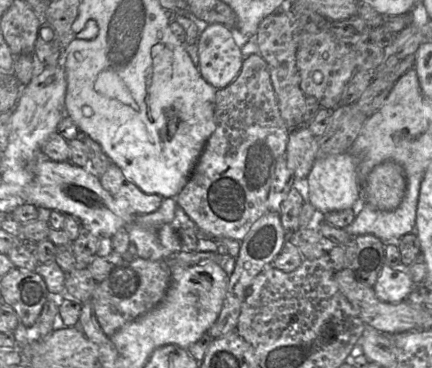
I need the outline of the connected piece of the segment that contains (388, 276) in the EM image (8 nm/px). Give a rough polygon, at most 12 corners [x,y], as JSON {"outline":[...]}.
{"outline":[[385,264],[373,289],[379,300],[405,301],[414,283]]}

